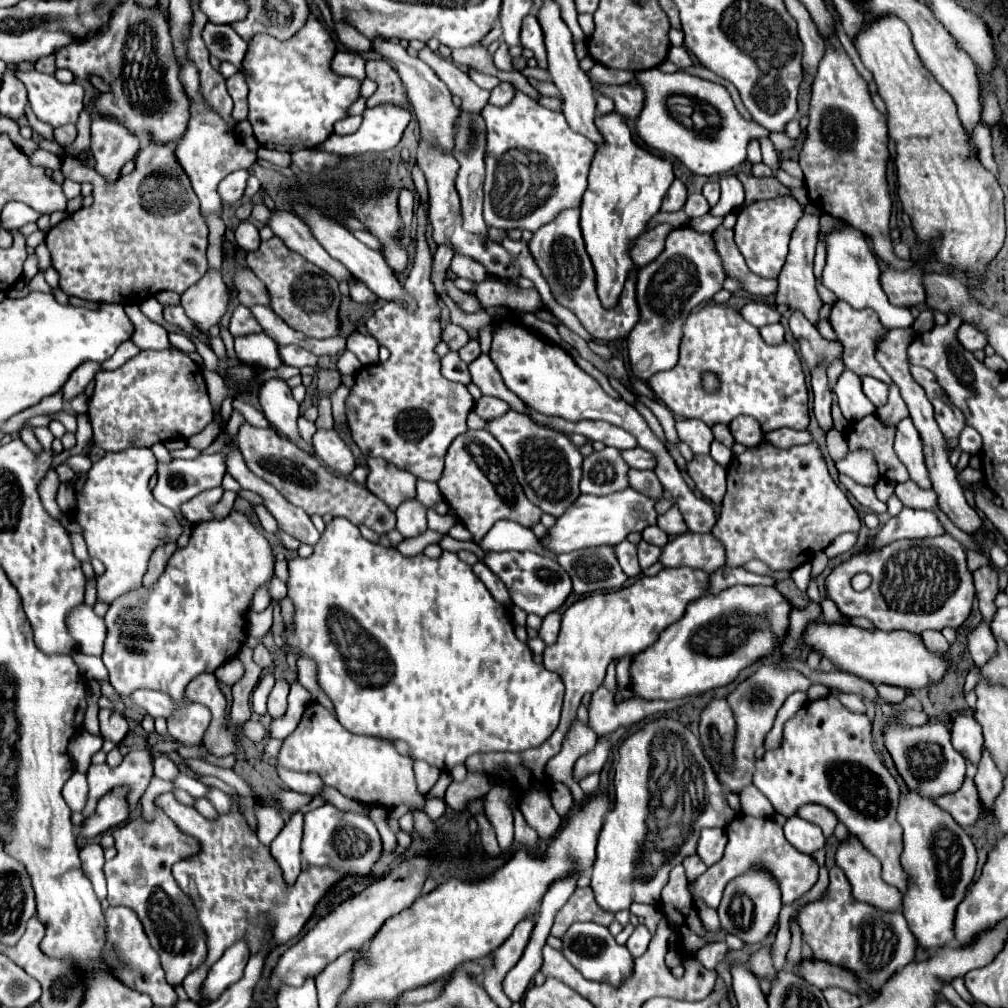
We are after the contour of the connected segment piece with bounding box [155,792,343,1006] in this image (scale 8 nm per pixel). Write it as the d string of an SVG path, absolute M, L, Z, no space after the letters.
M171 792L161 794L155 804L175 822L181 832L191 834L201 844L201 852L197 856L181 860L173 866L173 876L181 890L193 898L195 908L199 912L199 920L207 930L209 938L207 962L183 980L183 988L191 1002L195 1002L197 1006L205 1006L199 1004L199 984L203 984L211 964L219 960L225 948L247 936L251 954L255 954L263 944L263 932L267 928L269 918L277 922L277 944L291 940L311 918L317 902L325 896L325 892L343 876L331 868L309 866L305 872L301 872L293 886L287 886L277 862L269 854L269 848L263 846L253 834L253 830L247 826L237 802L233 802L233 812L219 816L215 822L203 818L194 807L181 804Z

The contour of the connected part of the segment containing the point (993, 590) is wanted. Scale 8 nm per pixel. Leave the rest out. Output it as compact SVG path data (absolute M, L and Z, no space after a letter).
M981 566L973 572L973 582L977 588L977 600L979 600L979 610L985 618L985 622L991 622L997 606L995 606L995 596L997 596L997 570L993 566Z

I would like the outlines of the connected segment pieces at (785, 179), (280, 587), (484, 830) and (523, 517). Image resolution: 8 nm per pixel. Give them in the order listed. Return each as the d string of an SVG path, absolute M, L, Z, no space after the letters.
M779 169L779 172L775 175L775 177L781 182L784 186L789 188L803 188L804 182L800 179L794 178L784 172L783 170Z
M273 576L273 580L269 582L269 594L271 594L273 600L281 602L287 596L287 586L277 576Z
M477 814L474 815L474 817L476 817L482 846L484 847L485 851L491 855L491 857L498 857L501 853L501 849L496 840L492 825L484 814Z
M467 430L457 436L447 450L443 478L437 482L445 502L457 512L457 518L473 534L473 542L479 544L497 520L511 520L525 528L533 528L541 520L541 510L531 504L515 480L511 460L503 446L487 430Z

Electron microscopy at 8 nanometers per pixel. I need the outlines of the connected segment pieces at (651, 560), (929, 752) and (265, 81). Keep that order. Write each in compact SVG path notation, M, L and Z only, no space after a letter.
M641 540L637 545L637 557L639 561L639 566L641 568L649 568L651 564L655 564L661 556L661 548L659 546L653 546L645 540Z
M891 720L883 726L883 738L897 772L911 792L919 792L925 798L937 798L961 788L965 780L965 758L953 748L951 732L943 724L929 722L925 726L913 728Z
M309 16L307 24L287 42L279 42L267 34L257 34L243 60L243 70L251 72L249 84L249 122L255 138L261 146L279 152L297 152L301 148L315 148L333 134L333 124L347 116L347 108L359 98L359 80L343 78L331 72L331 58L335 54L335 42L315 16Z

